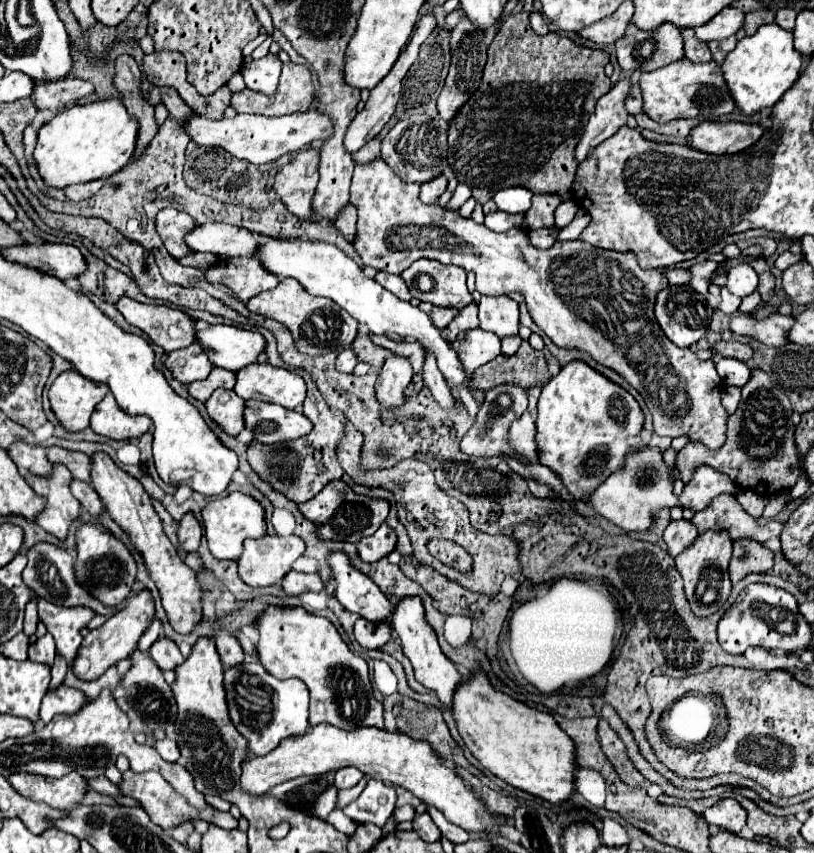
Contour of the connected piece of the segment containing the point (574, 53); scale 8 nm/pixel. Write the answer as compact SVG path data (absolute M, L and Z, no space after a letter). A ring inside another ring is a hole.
M521 12L521 14L511 14L503 20L499 34L493 38L491 46L489 46L489 60L483 72L483 82L481 88L471 96L471 100L461 108L461 112L457 114L457 118L449 124L449 166L455 172L455 178L463 184L467 184L473 190L473 198L479 204L485 204L487 200L491 200L499 190L509 188L509 186L523 186L527 190L531 190L533 194L557 194L561 196L561 200L573 200L573 178L575 178L575 170L577 170L577 162L575 162L575 146L579 142L579 136L583 134L583 126L587 126L587 118L593 114L597 100L609 92L611 88L611 80L605 76L603 68L609 62L609 54L605 50L593 50L593 48L585 48L585 46L577 46L573 44L573 40L559 36L557 32L549 32L545 36L537 36L529 23L529 12Z

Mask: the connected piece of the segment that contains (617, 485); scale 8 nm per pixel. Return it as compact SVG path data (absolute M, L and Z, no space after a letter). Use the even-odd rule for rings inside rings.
M643 448L627 456L623 470L611 474L589 498L587 502L603 518L621 526L627 532L643 532L653 526L653 514L661 508L673 508L677 496L673 494L673 484L669 480L669 470L657 448Z

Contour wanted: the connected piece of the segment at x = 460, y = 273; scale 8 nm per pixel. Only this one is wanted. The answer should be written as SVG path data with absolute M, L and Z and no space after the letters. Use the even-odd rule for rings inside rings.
M423 258L423 260L413 262L407 270L403 270L401 278L409 286L411 296L419 298L421 302L429 302L443 308L457 308L457 310L473 302L471 292L467 290L467 284L465 284L467 272L459 266L441 264L437 260ZM419 274L427 274L433 278L435 286L429 292L421 292L417 288Z

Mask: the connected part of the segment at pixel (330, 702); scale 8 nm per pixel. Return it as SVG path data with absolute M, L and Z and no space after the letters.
M269 606L257 620L257 630L261 634L257 652L263 668L279 680L299 678L307 684L311 694L309 726L327 722L343 730L353 730L357 726L385 728L383 706L371 692L367 662L347 648L337 628L327 618L313 616L303 608L283 610Z

